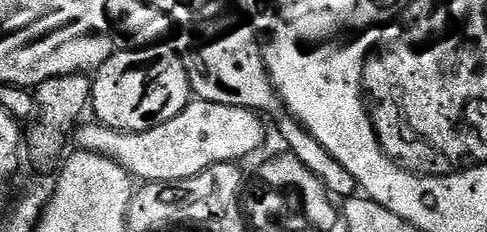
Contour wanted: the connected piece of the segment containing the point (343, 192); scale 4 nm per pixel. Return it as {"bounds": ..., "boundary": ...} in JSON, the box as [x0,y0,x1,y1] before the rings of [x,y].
{"bounds":[174,22,358,200],"boundary":[[[216,22],[213,26],[201,25],[199,28],[184,28],[180,35],[175,35],[174,49],[182,60],[182,68],[186,68],[188,83],[192,85],[193,95],[202,101],[214,104],[234,105],[266,114],[280,115],[276,118],[276,130],[285,142],[287,149],[298,158],[321,181],[333,199],[347,200],[357,193],[358,187],[354,176],[338,164],[332,156],[300,125],[291,114],[281,112],[282,103],[272,81],[268,79],[268,69],[264,67],[262,42],[259,42],[258,31],[247,24],[227,26],[224,22]]]}

